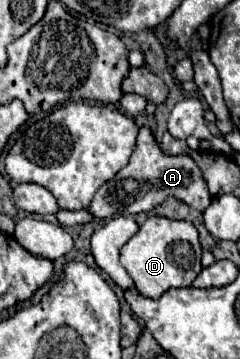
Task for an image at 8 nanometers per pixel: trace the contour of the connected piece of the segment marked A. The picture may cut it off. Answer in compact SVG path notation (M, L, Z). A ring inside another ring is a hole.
M143 126L137 136L137 148L133 152L131 162L113 178L115 188L99 188L89 212L95 214L95 218L107 218L115 212L149 212L155 206L159 206L167 198L177 198L179 202L205 212L205 208L211 204L211 196L205 184L205 178L201 176L201 168L195 164L191 156L169 156L161 150L157 144L153 132ZM149 186L149 188L147 188Z

